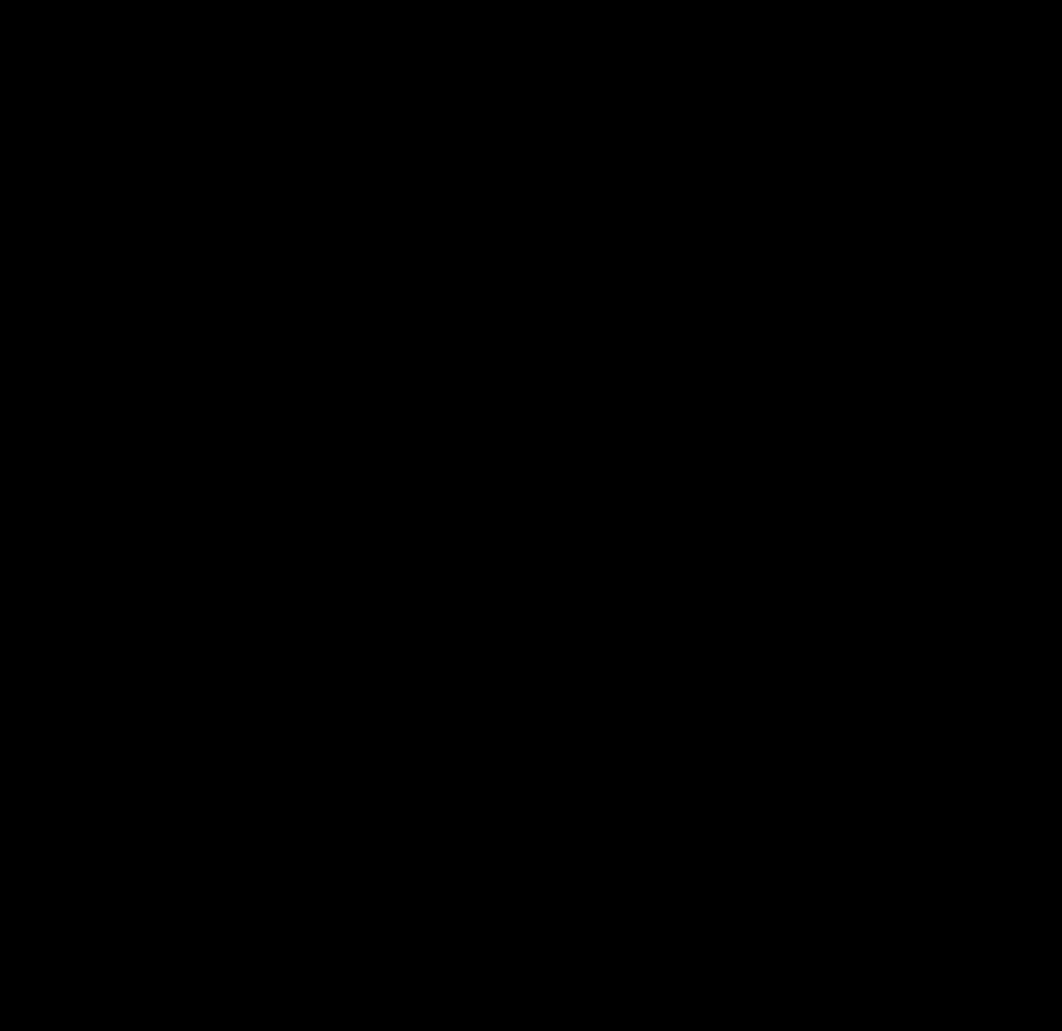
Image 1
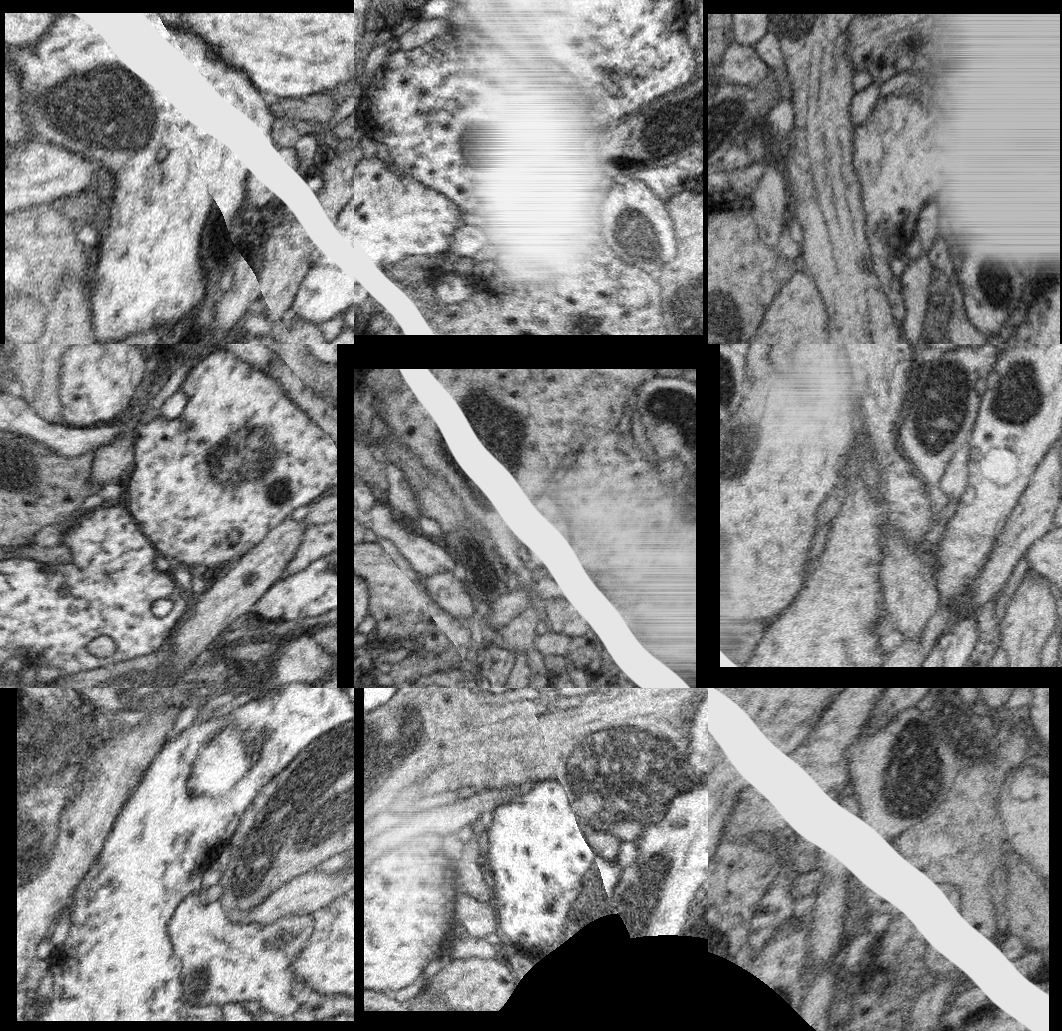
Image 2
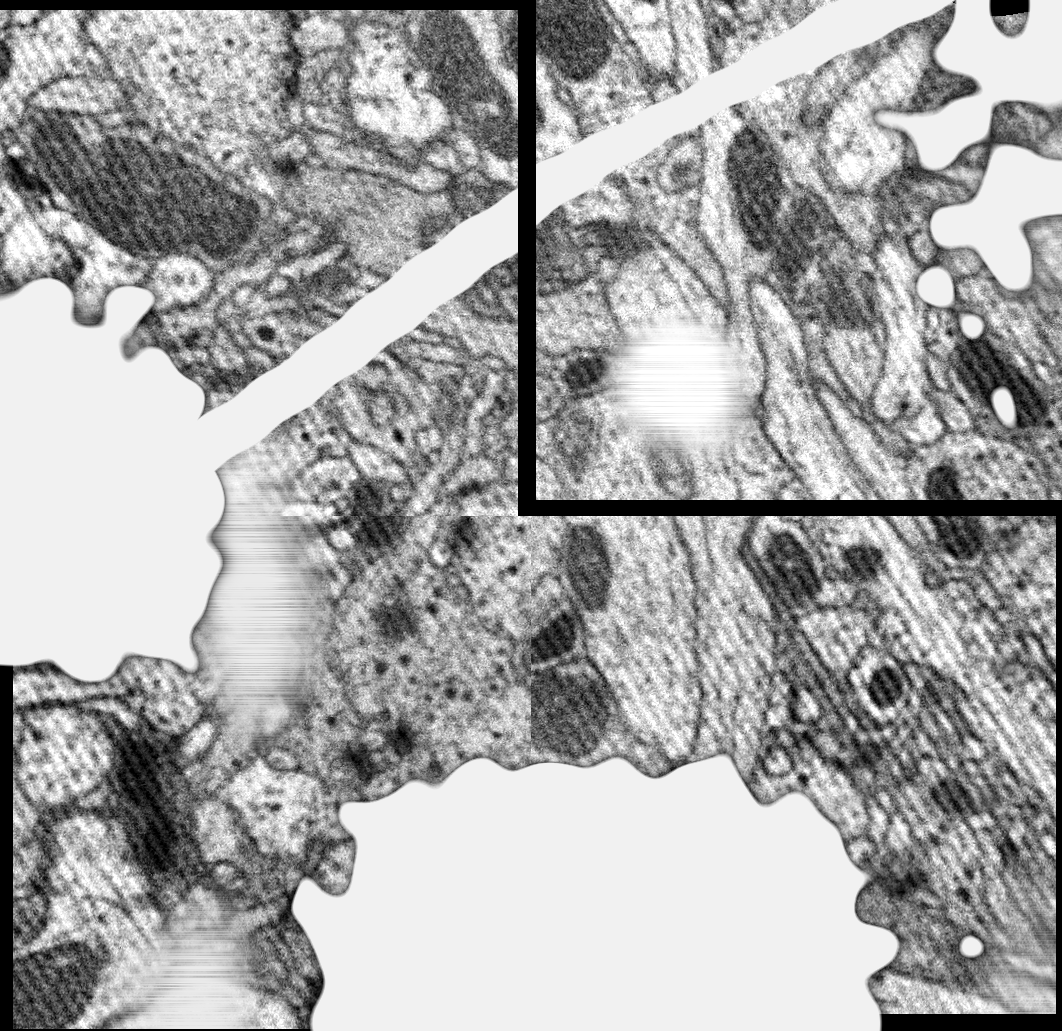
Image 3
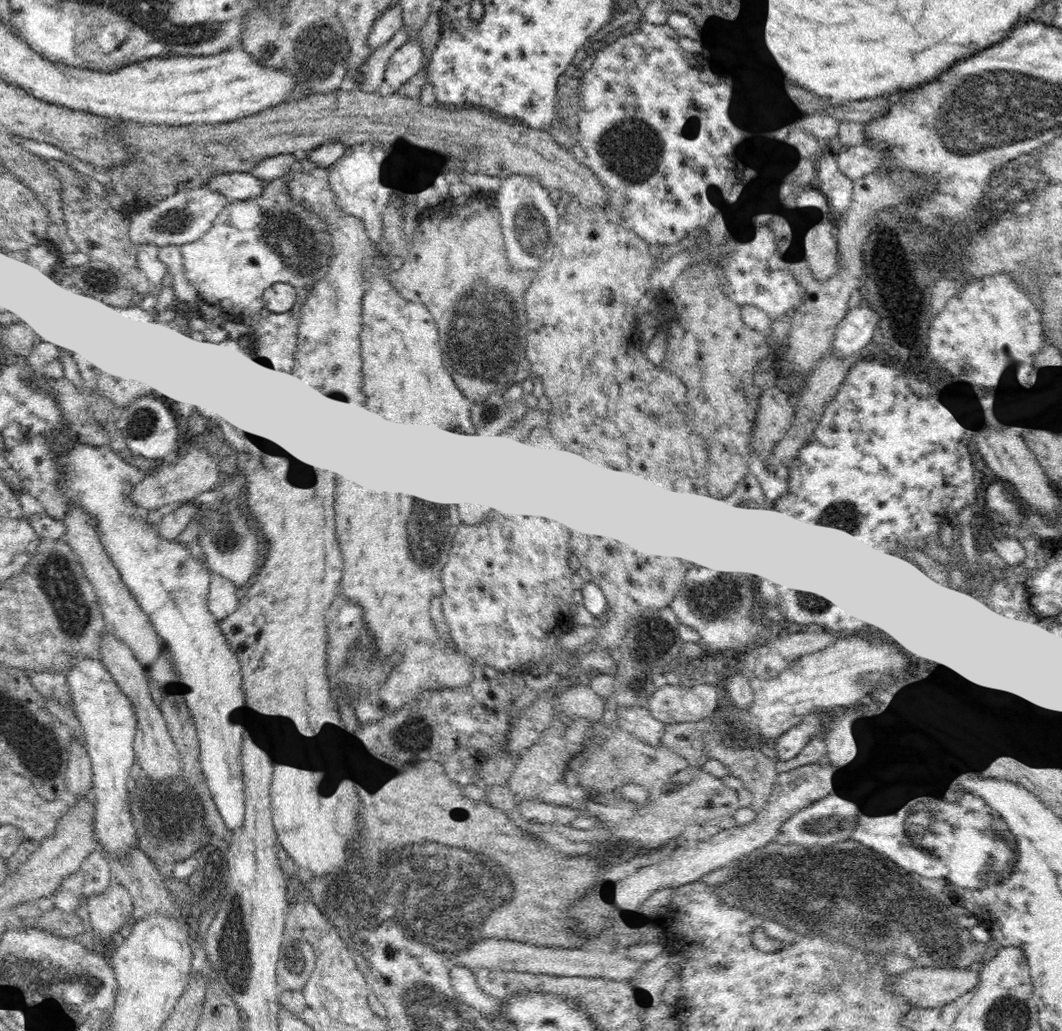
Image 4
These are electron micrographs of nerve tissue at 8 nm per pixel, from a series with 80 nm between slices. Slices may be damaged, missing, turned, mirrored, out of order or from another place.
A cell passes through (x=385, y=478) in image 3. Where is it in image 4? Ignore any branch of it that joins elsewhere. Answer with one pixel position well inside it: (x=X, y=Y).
(x=636, y=720)

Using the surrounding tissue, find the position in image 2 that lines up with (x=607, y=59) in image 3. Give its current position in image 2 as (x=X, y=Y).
(x=725, y=938)

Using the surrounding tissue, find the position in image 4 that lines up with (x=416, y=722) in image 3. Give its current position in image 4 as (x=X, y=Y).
(x=625, y=356)

